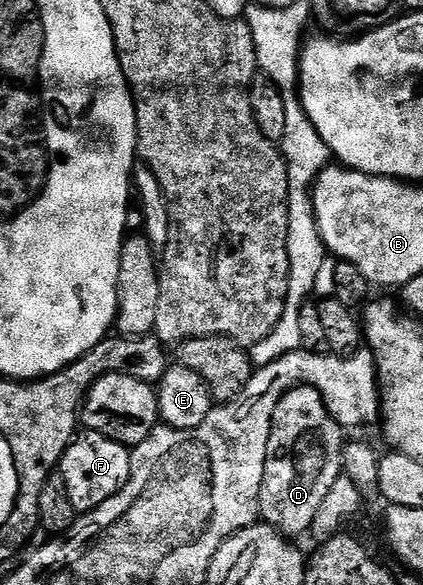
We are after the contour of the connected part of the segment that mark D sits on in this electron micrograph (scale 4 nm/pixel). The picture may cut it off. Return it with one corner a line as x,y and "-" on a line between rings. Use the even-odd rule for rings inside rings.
296,386
288,394
281,396
277,408
273,408
265,476
261,480
259,493
259,518
266,525
272,526
284,536
306,535
310,531
325,496
329,496
329,488
333,488
333,484
337,484
343,474
343,434
344,427
327,411
324,391
314,390
311,386

